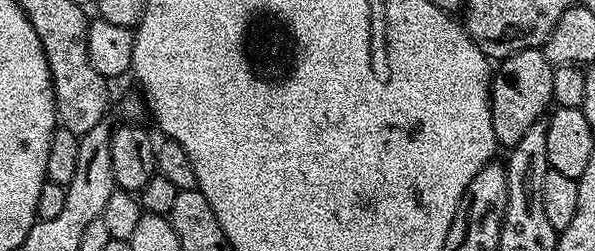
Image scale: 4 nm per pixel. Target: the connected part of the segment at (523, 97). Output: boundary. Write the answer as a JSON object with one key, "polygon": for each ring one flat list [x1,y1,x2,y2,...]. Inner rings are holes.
{"polygon":[[538,48,521,50,507,56,494,69,491,78,491,125,496,145,510,150,525,138,533,122,544,119,552,107,553,78,555,68],[548,107,548,108,547,108]]}

